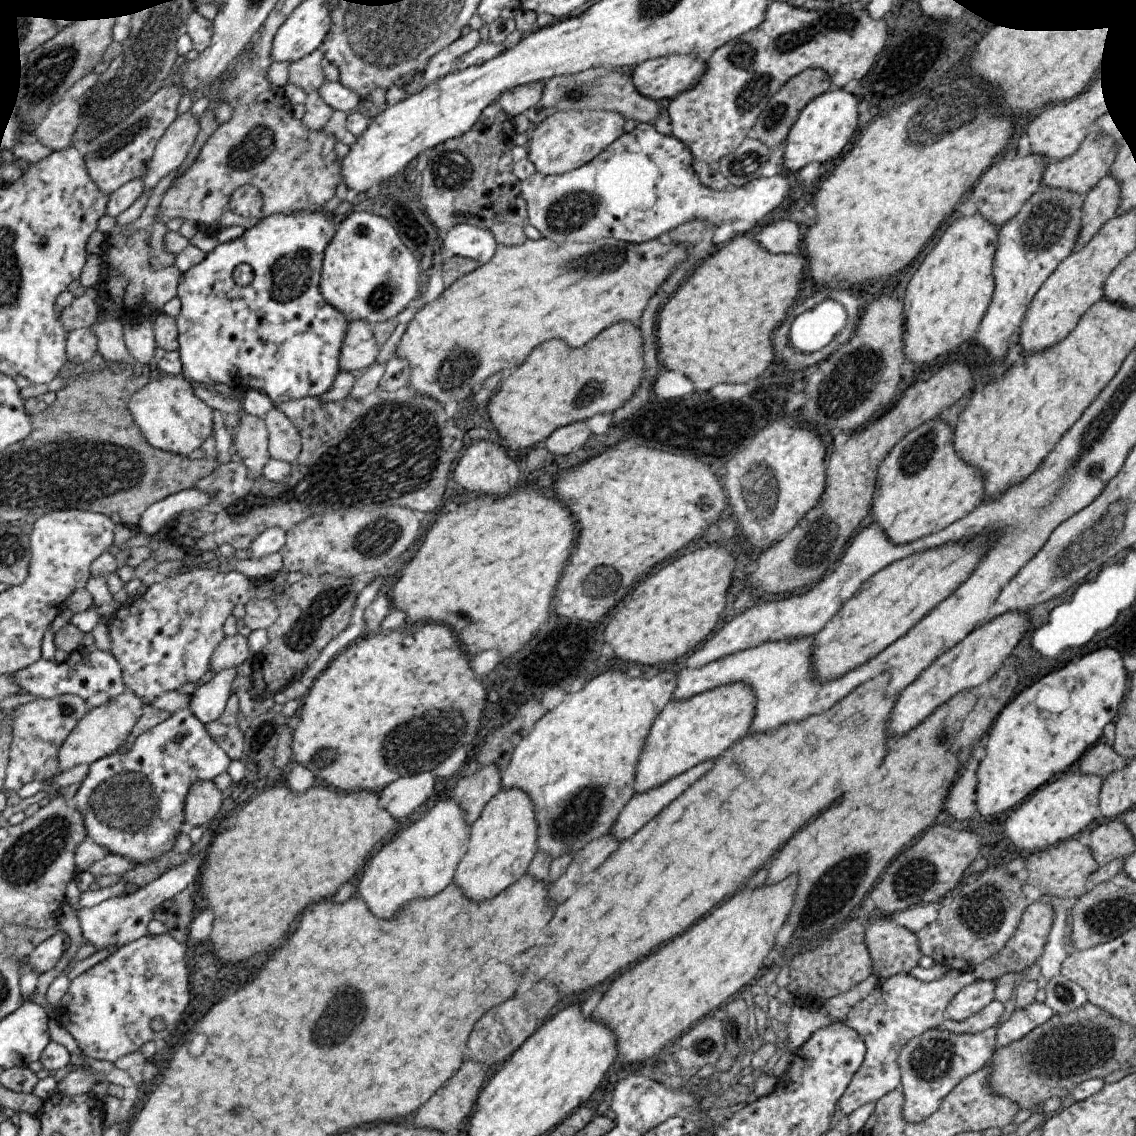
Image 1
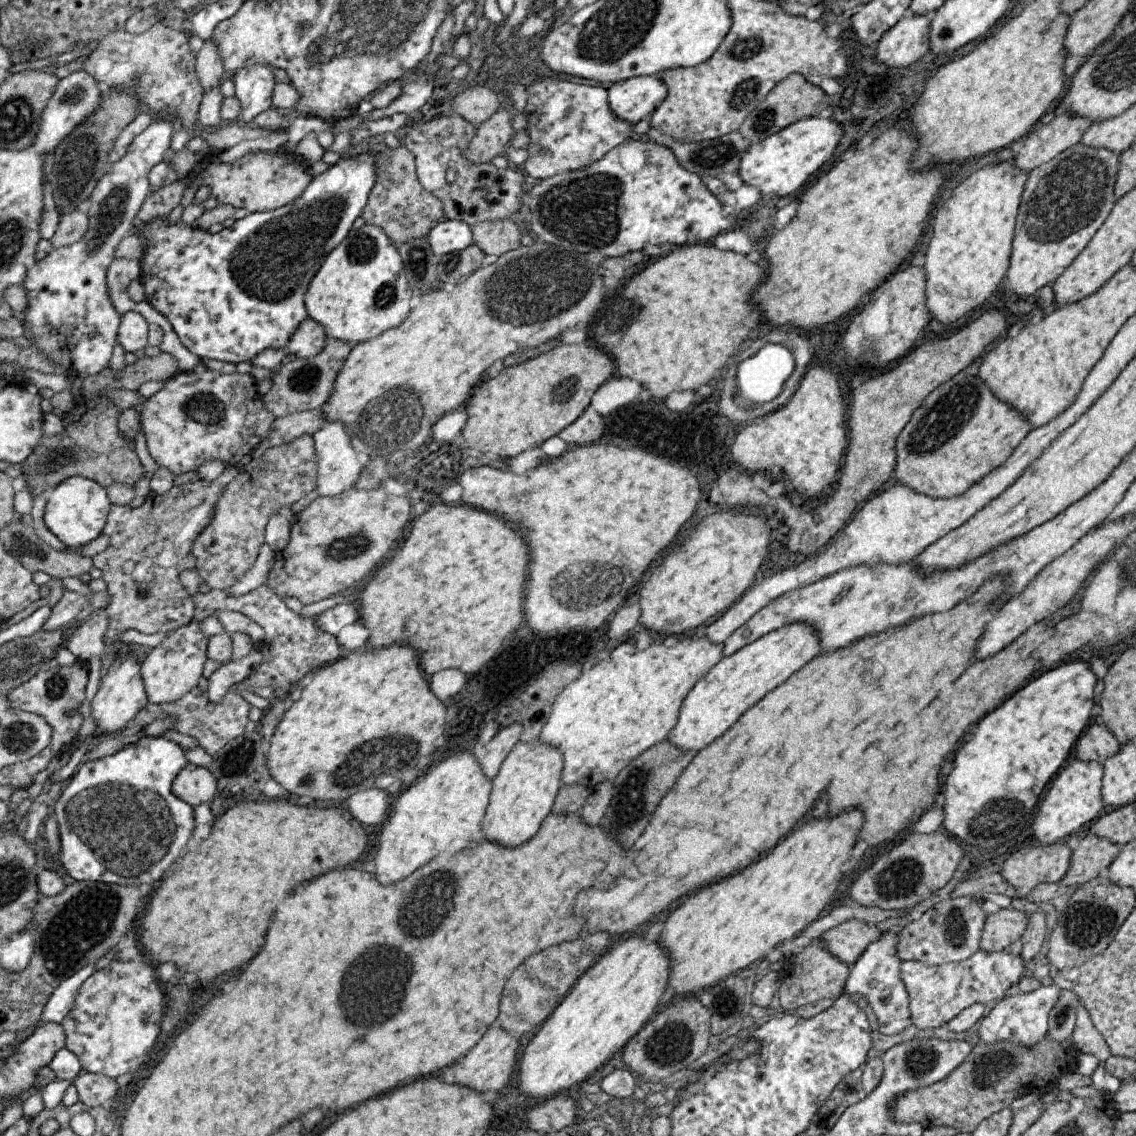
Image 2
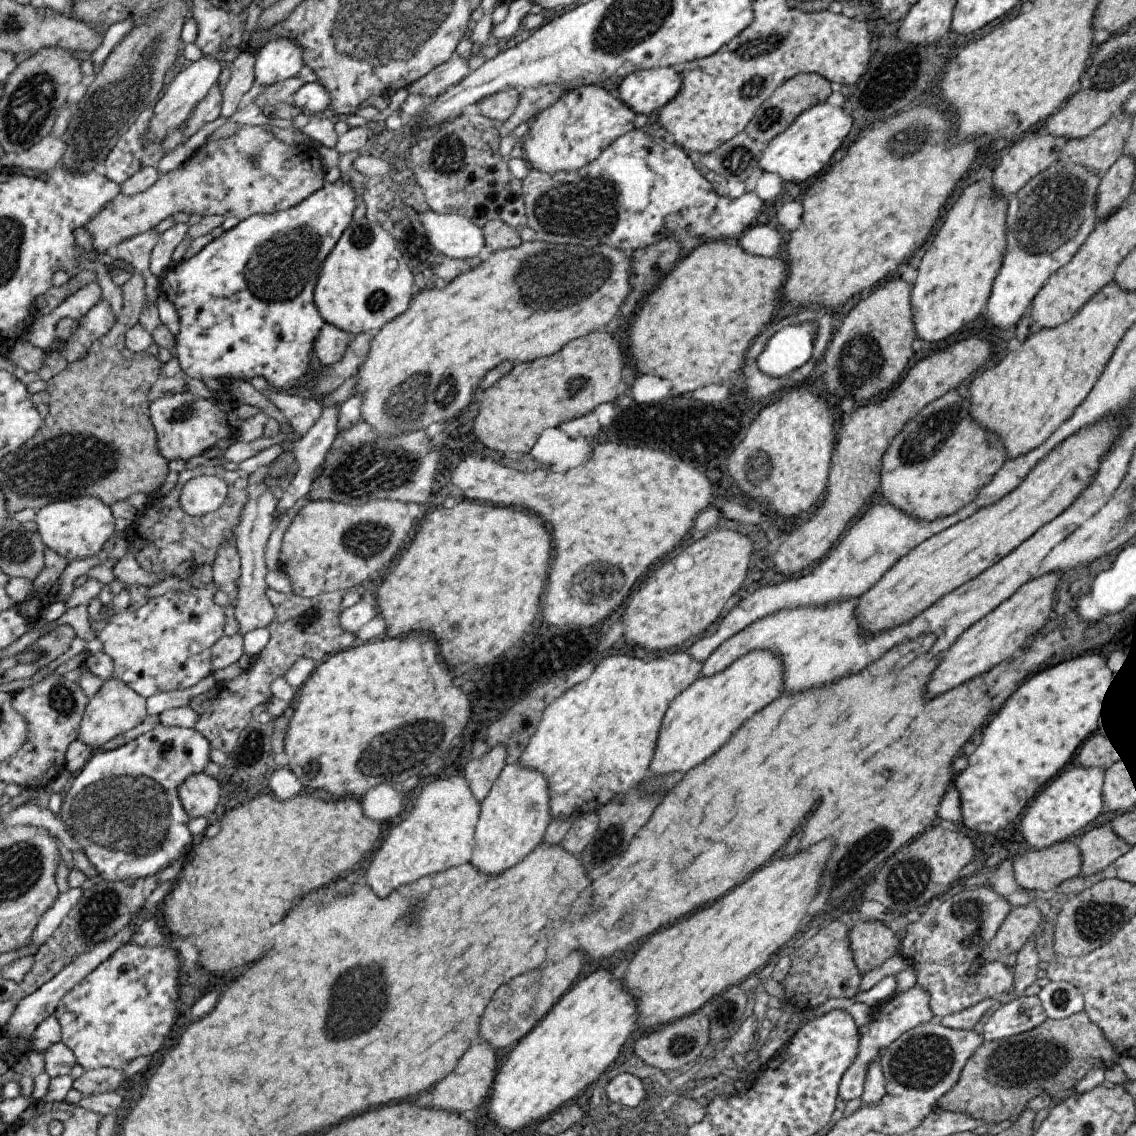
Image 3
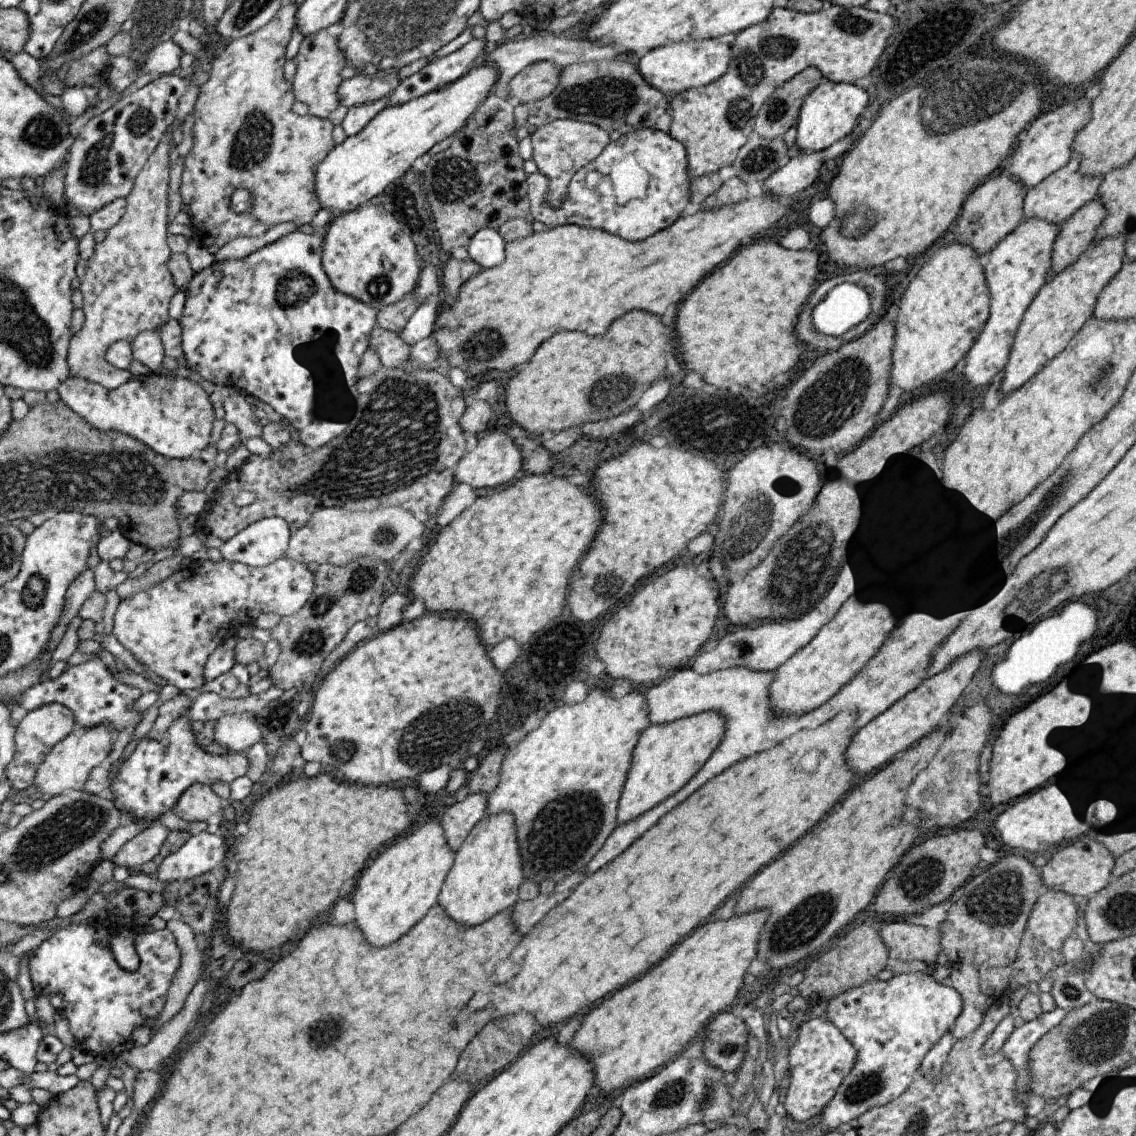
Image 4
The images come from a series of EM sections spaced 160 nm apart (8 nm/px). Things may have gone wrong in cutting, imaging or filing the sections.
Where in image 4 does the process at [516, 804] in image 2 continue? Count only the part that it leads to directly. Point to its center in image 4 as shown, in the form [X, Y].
[486, 873]

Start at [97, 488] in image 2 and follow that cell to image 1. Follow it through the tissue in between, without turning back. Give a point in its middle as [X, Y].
[64, 543]

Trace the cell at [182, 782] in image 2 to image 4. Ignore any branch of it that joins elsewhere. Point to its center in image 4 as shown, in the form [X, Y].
[199, 803]

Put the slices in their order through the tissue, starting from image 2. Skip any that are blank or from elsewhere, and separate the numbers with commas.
2, 3, 1, 4

